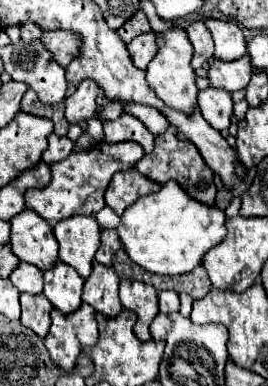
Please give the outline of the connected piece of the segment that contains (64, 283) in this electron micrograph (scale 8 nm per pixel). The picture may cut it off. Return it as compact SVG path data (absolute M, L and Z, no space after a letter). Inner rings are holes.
M56 261L52 269L46 269L44 271L44 295L64 315L68 315L68 313L72 313L72 311L76 311L80 307L80 303L82 303L82 299L80 299L82 285L84 285L84 279L70 265L66 265L62 261Z

